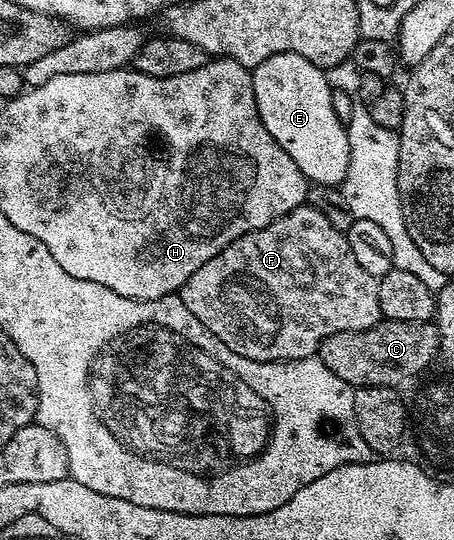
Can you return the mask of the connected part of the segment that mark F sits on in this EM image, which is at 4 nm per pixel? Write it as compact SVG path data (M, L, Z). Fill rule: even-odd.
M302 205L291 213L280 215L275 221L271 221L271 225L263 229L248 231L246 235L241 235L215 257L211 257L207 265L199 265L199 269L195 269L195 273L191 273L191 277L181 286L179 294L183 305L187 305L187 309L191 309L191 313L195 313L195 317L199 317L199 321L203 321L203 325L211 329L211 333L215 333L215 337L219 337L219 341L223 341L223 345L227 345L235 353L264 363L284 363L286 359L306 359L309 355L317 355L324 339L335 333L371 329L381 322L383 316L379 309L378 282L378 276L367 273L367 269L362 269L359 261L355 261L355 253L351 253L351 245L347 241L345 232L335 229L319 209Z

